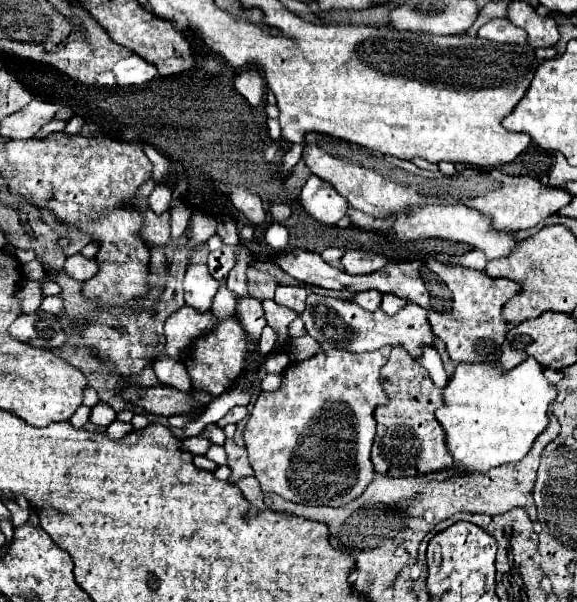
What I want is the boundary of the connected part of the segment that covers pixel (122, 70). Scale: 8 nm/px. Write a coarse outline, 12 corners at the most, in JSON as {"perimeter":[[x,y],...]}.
{"perimeter":[[131,55],[113,67],[117,83],[143,85],[159,77],[157,65]]}

